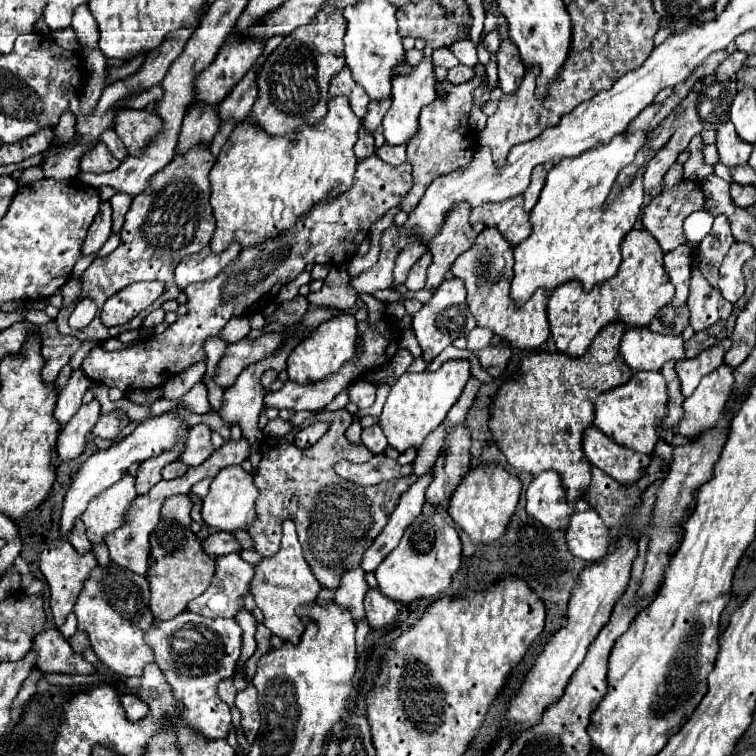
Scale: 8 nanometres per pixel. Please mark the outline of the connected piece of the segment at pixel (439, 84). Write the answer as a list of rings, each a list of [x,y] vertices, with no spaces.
[[[478,63],[474,67],[476,77],[468,83],[460,83],[460,85],[452,85],[448,79],[444,81],[436,81],[436,99],[426,105],[418,117],[418,137],[414,137],[414,141],[408,141],[408,161],[412,163],[414,171],[412,171],[412,191],[402,199],[400,209],[410,213],[419,203],[424,191],[428,189],[428,185],[444,175],[444,173],[452,173],[464,165],[468,165],[474,157],[474,151],[478,147],[478,139],[476,139],[476,131],[468,125],[468,117],[470,117],[470,109],[472,109],[472,91],[480,85],[482,75],[486,71],[486,67],[482,63]]]

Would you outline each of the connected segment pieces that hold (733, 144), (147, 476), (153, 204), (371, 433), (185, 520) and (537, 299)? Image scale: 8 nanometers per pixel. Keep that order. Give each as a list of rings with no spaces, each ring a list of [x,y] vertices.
[[[726,121],[718,131],[716,131],[716,147],[720,153],[720,161],[726,167],[742,165],[748,161],[752,145],[742,141],[730,121]]]
[[[182,441],[182,445],[178,445],[178,449],[168,449],[166,453],[160,453],[158,457],[152,457],[150,461],[144,461],[140,463],[138,467],[138,475],[136,475],[136,491],[138,495],[144,495],[150,491],[150,487],[154,487],[162,475],[162,467],[166,467],[170,461],[178,459],[186,449],[186,441]]]
[[[206,145],[206,149],[190,149],[186,157],[174,157],[172,163],[166,165],[166,169],[162,169],[162,173],[150,177],[150,189],[134,197],[130,211],[126,213],[126,221],[120,231],[122,241],[118,249],[106,257],[96,259],[80,277],[82,281],[80,297],[88,297],[96,305],[104,305],[108,297],[112,297],[114,293],[118,293],[120,289],[124,289],[134,281],[154,281],[154,279],[164,281],[166,293],[154,305],[147,307],[144,313],[140,313],[122,327],[106,327],[102,325],[100,317],[94,317],[88,327],[72,329],[68,325],[72,307],[60,309],[56,325],[62,335],[72,335],[78,337],[80,341],[84,339],[106,341],[126,329],[138,329],[150,311],[161,308],[164,301],[176,299],[182,293],[182,289],[178,289],[174,281],[174,269],[186,255],[202,251],[202,247],[210,243],[214,233],[214,215],[210,209],[210,181],[208,181],[208,173],[214,163],[216,157],[210,153]]]
[[[374,425],[374,427],[368,427],[362,431],[362,443],[372,451],[372,453],[384,453],[384,449],[388,447],[388,441],[380,429],[380,425]]]
[[[174,495],[162,503],[160,521],[150,535],[150,611],[156,621],[166,621],[176,617],[186,609],[186,603],[196,599],[206,591],[214,575],[214,559],[204,553],[196,535],[190,529],[190,509],[192,501],[188,495]]]
[[[486,227],[474,241],[474,245],[464,251],[452,265],[452,275],[462,277],[468,289],[468,307],[472,315],[476,317],[480,327],[492,329],[494,335],[506,339],[510,347],[520,351],[536,351],[550,335],[548,317],[546,317],[546,301],[548,293],[534,293],[522,309],[514,309],[510,305],[510,277],[512,277],[512,245],[498,233],[494,227]]]

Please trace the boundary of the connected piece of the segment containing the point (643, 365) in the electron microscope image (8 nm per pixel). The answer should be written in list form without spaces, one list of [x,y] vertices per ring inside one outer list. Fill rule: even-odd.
[[[632,327],[622,337],[620,355],[632,371],[660,371],[666,361],[684,359],[684,341],[654,333],[648,327]]]

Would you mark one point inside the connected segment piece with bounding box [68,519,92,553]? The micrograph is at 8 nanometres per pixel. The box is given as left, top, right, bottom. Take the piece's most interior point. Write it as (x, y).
(78, 540)

